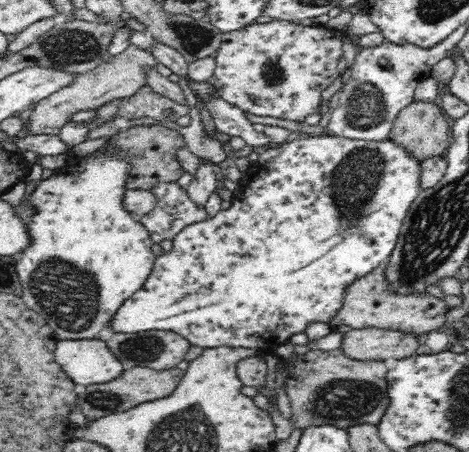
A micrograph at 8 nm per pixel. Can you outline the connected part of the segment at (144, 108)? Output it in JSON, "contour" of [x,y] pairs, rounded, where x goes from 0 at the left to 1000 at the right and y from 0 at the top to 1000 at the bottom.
{"contour":[[[318,190],[303,192],[286,212],[239,223],[258,254],[299,261],[320,259],[350,274],[373,272],[388,254],[401,254],[403,237],[335,206]]]}

